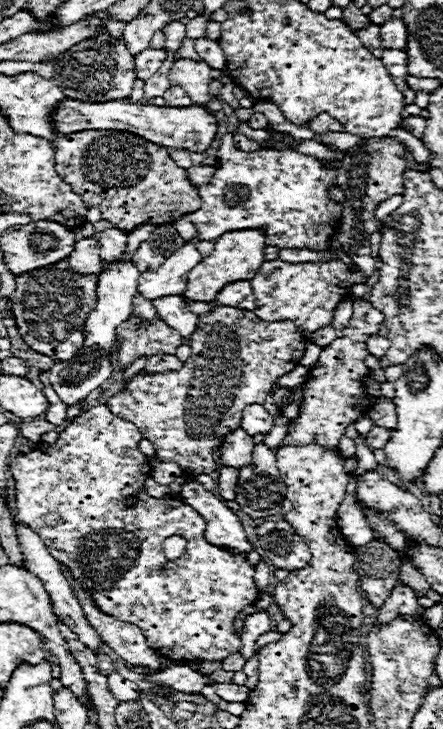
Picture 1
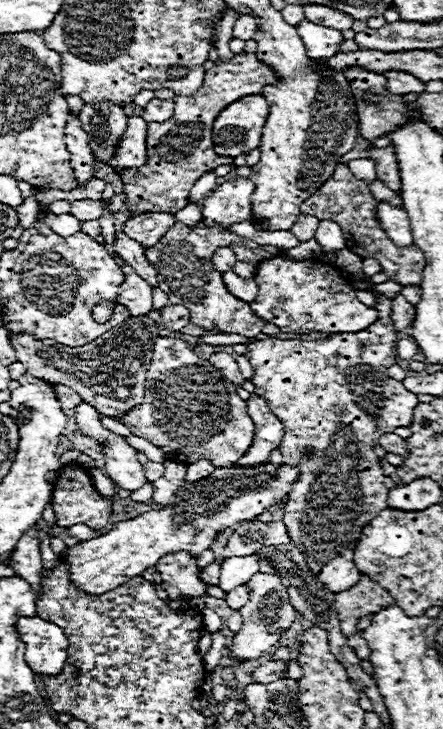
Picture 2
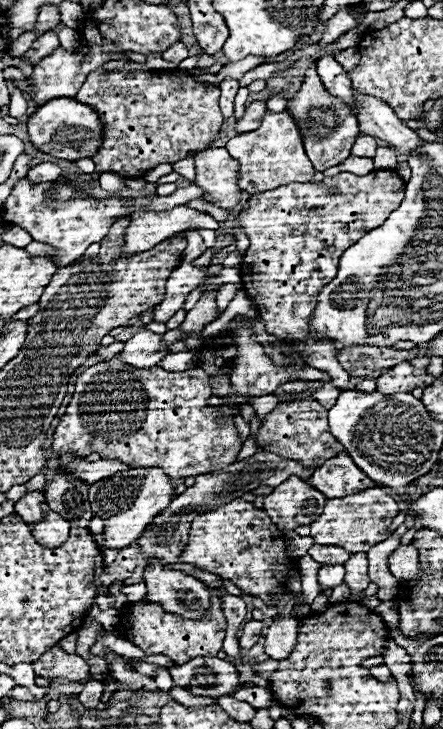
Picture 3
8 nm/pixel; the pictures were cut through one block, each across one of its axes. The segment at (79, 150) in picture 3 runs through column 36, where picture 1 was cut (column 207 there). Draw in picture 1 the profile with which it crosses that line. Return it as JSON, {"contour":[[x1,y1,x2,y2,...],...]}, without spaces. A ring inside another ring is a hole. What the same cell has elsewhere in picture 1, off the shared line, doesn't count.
{"contour":[[66,98,64,104,56,110,56,130,60,134,72,134,80,130,124,130,146,140,152,140,160,146,172,146,188,152,204,152,216,140,218,118,202,106,172,108,172,106,150,106,150,104,132,104,124,100,110,100,104,104,86,104,80,100]]}

